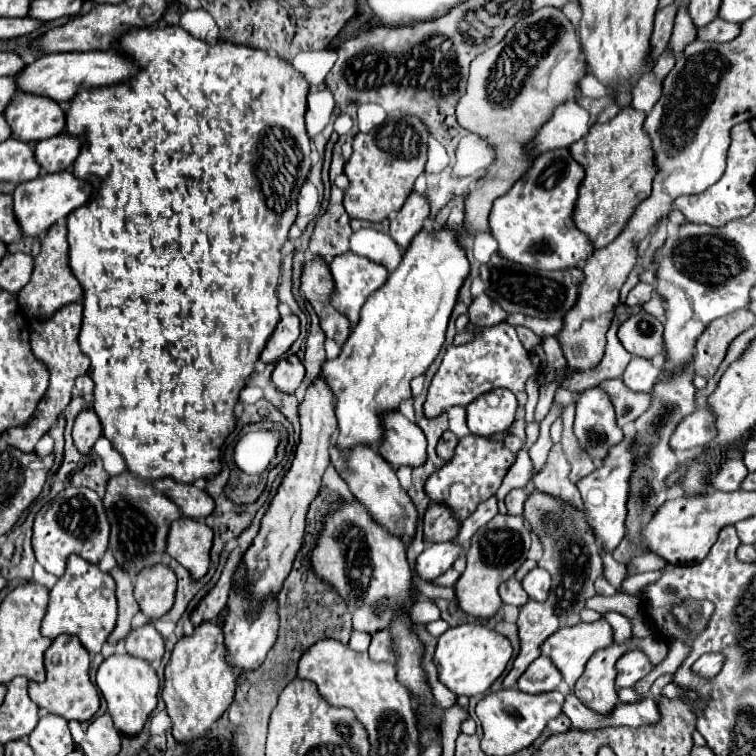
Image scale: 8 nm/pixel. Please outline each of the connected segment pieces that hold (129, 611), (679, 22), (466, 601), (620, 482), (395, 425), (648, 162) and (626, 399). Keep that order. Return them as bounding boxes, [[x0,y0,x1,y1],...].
[[108,566,139,643],[667,6,697,56],[455,514,531,618],[577,438,633,552],[379,412,427,470],[569,106,655,250],[597,378,651,426]]

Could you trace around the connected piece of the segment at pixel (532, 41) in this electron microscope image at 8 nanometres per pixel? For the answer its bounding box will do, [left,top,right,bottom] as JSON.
[457,6,587,230]

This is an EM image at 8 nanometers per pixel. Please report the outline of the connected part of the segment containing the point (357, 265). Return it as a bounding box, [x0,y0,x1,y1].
[329,252,389,326]

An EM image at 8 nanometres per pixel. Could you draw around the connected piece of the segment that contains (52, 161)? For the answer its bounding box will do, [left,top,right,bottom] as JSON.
[35,132,81,172]

